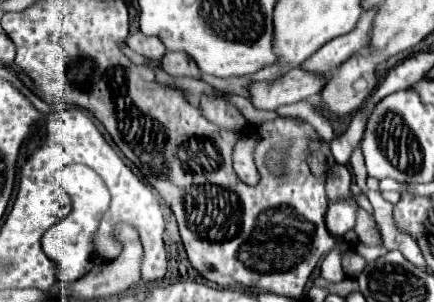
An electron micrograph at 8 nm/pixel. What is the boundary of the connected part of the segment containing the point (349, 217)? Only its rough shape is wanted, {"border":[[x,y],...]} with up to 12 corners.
{"border":[[355,198],[327,208],[327,228],[343,236],[355,226]]}

